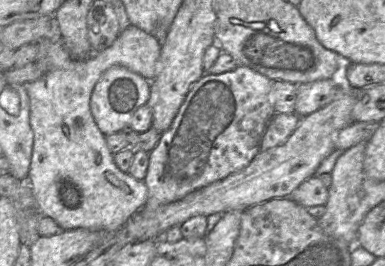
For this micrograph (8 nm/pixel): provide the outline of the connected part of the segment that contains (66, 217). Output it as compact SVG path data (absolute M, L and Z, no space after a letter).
M129 25L120 32L105 50L94 53L86 60L71 58L59 37L37 41L38 54L34 62L42 76L24 84L30 101L30 126L34 141L27 181L32 189L42 215L52 218L62 230L85 228L116 232L146 203L148 189L144 181L122 172L114 162L114 154L106 143L106 136L99 130L90 110L92 91L103 73L112 66L120 65L152 81L157 73L162 41L155 36Z

